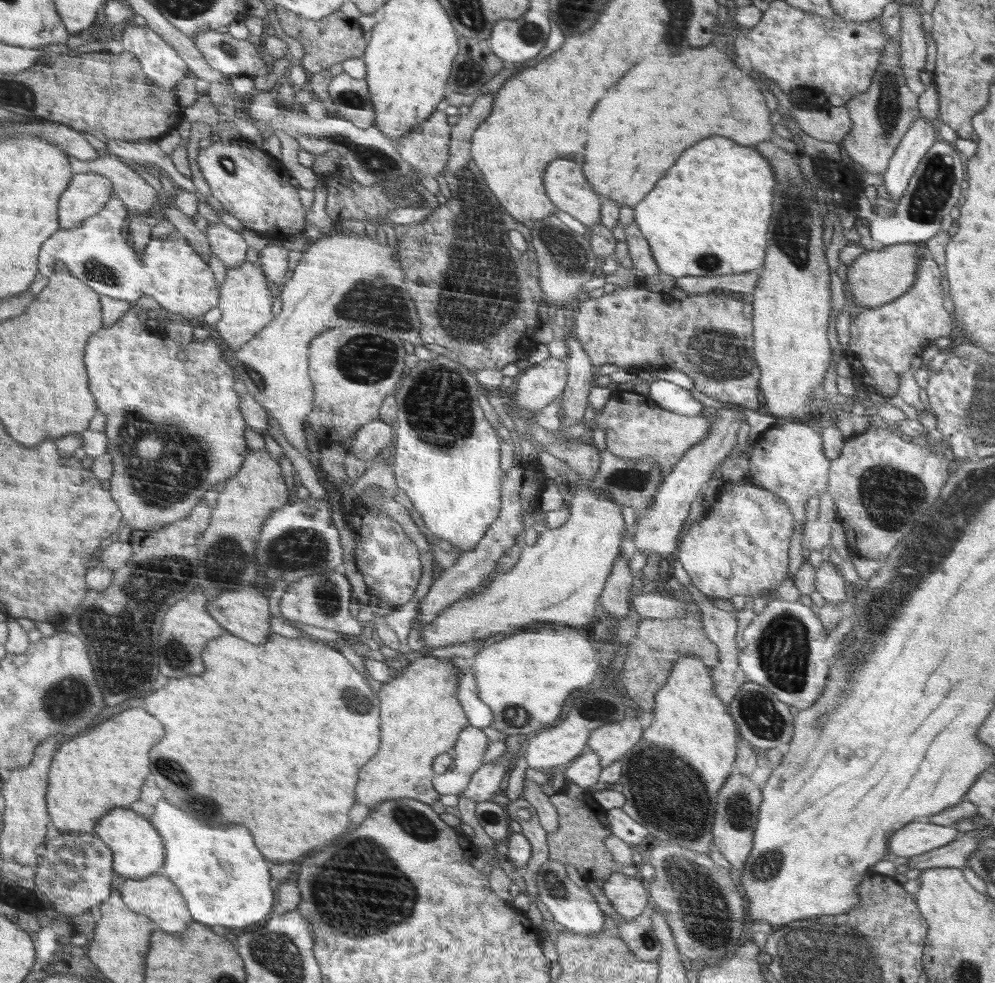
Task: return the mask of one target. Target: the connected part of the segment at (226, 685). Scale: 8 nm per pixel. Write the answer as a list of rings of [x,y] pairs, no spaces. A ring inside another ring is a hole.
[[[228,632],[218,640],[210,642],[208,650],[204,652],[204,660],[208,666],[206,674],[170,682],[166,688],[154,692],[146,700],[148,710],[156,714],[156,718],[160,718],[160,722],[164,722],[168,730],[168,738],[164,738],[164,742],[160,742],[156,750],[152,750],[152,772],[156,774],[160,788],[166,792],[166,798],[170,802],[176,802],[176,806],[180,806],[182,810],[196,814],[196,818],[204,818],[206,822],[212,822],[212,824],[236,822],[236,824],[248,826],[248,830],[256,834],[256,846],[260,846],[260,850],[264,850],[264,856],[274,862],[296,860],[298,856],[314,848],[328,846],[336,836],[346,832],[350,824],[348,810],[354,806],[354,786],[358,782],[358,770],[376,754],[378,746],[381,745],[379,698],[370,692],[362,674],[358,674],[354,666],[342,656],[342,653],[336,652],[332,644],[311,638],[293,639],[272,633],[264,644],[248,644],[243,638],[238,638]]]

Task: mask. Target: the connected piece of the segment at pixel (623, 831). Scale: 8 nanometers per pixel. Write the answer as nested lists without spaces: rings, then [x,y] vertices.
[[[622,808],[608,810],[608,819],[611,820],[612,833],[632,848],[651,845],[648,830],[626,815]]]

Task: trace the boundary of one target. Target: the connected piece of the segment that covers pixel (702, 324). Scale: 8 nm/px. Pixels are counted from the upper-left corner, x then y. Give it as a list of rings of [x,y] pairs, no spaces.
[[[643,281],[626,289],[616,286],[612,293],[604,293],[598,298],[583,298],[574,308],[570,315],[576,332],[574,338],[582,344],[582,350],[588,354],[593,367],[614,364],[619,368],[639,371],[642,366],[650,364],[662,369],[682,371],[694,381],[694,388],[700,393],[718,402],[733,403],[758,411],[762,372],[759,371],[753,349],[752,303],[710,291],[678,300],[665,293],[649,292],[645,286]]]

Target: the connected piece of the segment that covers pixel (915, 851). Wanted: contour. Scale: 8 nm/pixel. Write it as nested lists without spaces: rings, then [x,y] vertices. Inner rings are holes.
[[[917,820],[894,833],[890,839],[890,848],[897,856],[897,861],[905,861],[946,846],[958,836],[960,832],[954,826],[936,826],[931,822]]]

